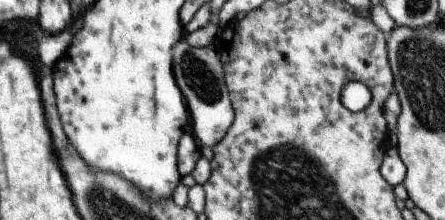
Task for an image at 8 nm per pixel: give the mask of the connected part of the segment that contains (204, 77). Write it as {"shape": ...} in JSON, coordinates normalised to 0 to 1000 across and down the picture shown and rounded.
{"shape":[[[411,173],[402,177],[387,218],[387,323],[396,386],[413,436],[418,505],[431,573],[431,618],[447,668],[479,673],[501,627],[506,595],[526,541],[524,486],[517,468],[499,291],[490,259],[492,232],[425,209]]]}

